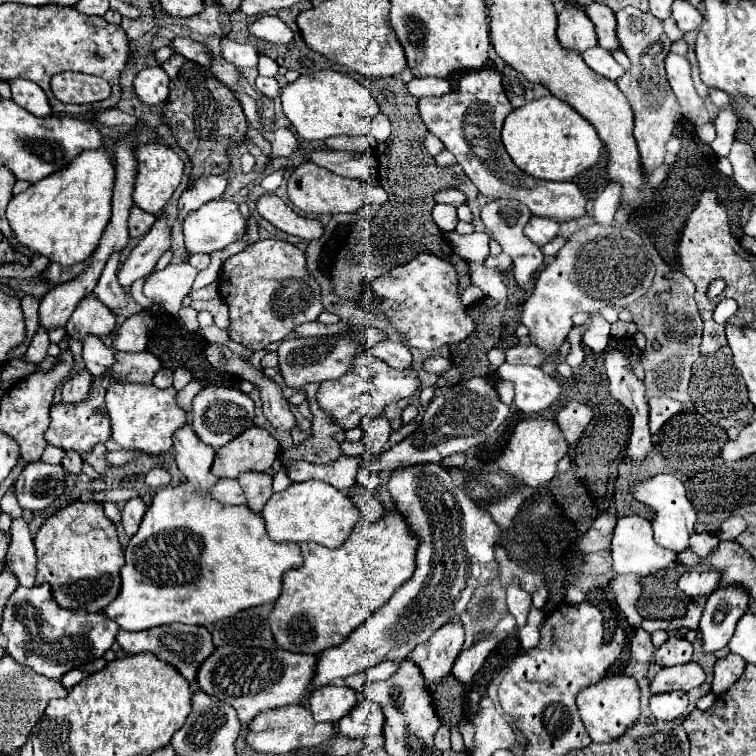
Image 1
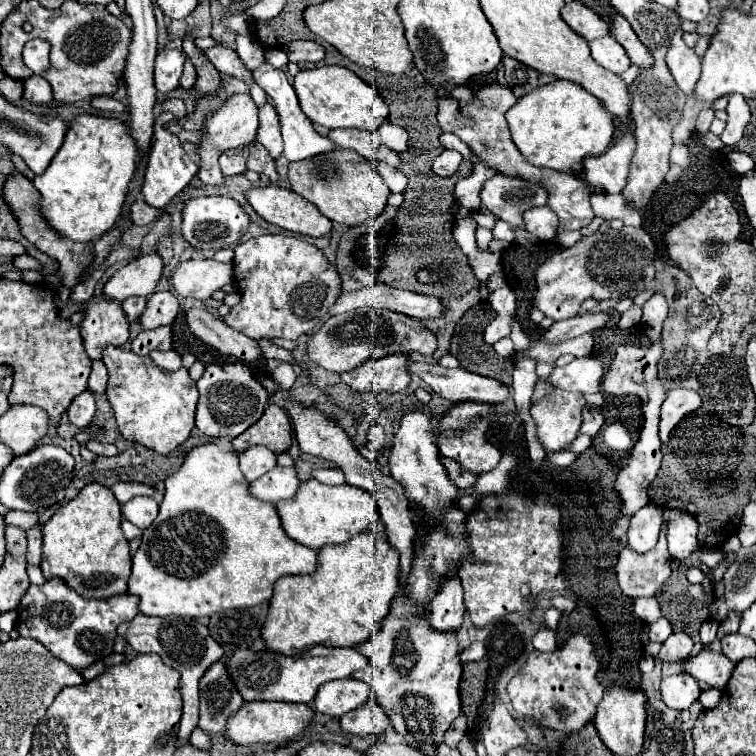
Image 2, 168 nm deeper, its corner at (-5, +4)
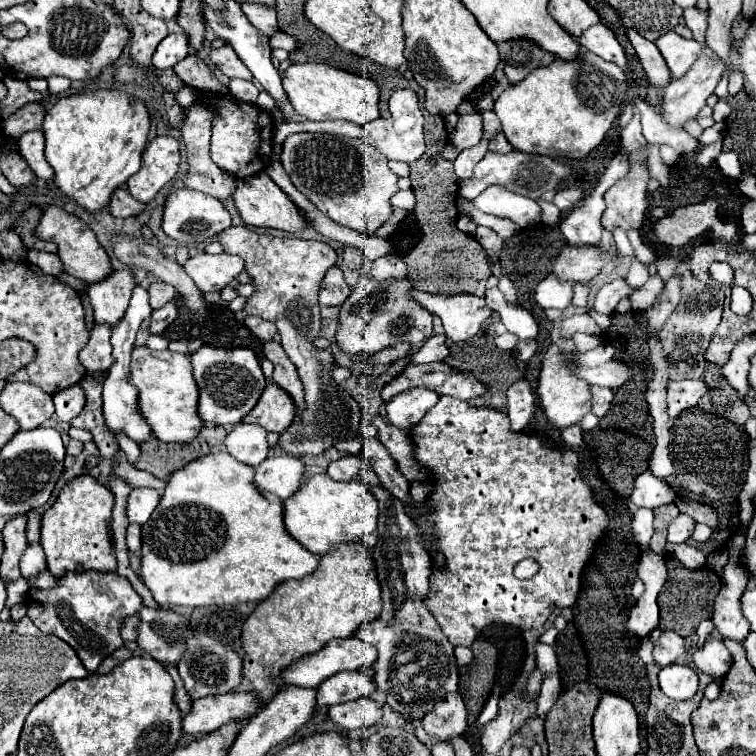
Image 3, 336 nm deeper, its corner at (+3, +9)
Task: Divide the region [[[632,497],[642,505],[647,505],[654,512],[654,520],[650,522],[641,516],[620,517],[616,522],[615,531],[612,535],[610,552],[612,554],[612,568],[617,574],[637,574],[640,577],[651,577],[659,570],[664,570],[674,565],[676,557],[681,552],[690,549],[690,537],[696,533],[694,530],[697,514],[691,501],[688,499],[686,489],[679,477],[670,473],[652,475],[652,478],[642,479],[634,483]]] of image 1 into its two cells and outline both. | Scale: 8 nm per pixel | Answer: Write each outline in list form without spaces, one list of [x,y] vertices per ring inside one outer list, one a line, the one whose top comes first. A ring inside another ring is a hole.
[[[661,473],[652,475],[652,478],[642,479],[642,481],[634,483],[632,497],[640,504],[647,505],[654,512],[652,528],[654,530],[655,542],[659,546],[670,550],[676,556],[690,549],[690,537],[696,533],[694,525],[697,520],[697,514],[679,477],[670,473]]]
[[[641,516],[620,517],[612,535],[610,552],[612,568],[617,574],[637,574],[640,577],[651,577],[659,570],[664,570],[676,562],[676,554],[659,546],[654,539],[652,522]]]

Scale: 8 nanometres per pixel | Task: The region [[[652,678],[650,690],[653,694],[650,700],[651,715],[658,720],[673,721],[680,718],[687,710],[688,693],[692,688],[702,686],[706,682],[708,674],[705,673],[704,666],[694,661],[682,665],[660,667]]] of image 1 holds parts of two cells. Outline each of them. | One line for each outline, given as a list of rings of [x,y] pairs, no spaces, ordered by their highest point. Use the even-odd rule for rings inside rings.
[[[694,661],[682,665],[660,667],[658,671],[650,684],[652,694],[666,693],[673,690],[689,692],[692,688],[702,686],[708,677],[704,666]]]
[[[684,690],[653,694],[650,700],[651,715],[658,720],[673,721],[687,710],[688,693]]]

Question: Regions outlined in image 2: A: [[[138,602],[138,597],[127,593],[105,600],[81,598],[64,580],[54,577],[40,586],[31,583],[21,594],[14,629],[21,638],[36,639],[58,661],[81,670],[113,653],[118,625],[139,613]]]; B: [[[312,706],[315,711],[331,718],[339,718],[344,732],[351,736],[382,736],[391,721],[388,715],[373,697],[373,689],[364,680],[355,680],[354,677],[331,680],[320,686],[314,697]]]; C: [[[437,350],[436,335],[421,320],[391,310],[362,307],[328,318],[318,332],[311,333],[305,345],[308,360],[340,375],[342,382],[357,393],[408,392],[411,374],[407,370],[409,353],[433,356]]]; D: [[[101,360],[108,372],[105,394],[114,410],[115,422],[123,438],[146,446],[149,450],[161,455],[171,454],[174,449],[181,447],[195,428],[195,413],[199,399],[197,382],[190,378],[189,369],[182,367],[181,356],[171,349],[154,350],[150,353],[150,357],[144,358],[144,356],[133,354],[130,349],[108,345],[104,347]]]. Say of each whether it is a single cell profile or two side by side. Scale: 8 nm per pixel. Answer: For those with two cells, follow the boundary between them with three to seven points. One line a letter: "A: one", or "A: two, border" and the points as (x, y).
A: one
B: two, border (372, 697), (366, 699), (339, 718)
C: two, border (407, 354), (397, 352), (377, 358), (368, 358), (353, 369), (344, 371), (341, 375)
D: two, border (151, 356), (151, 359), (166, 371), (174, 371), (181, 367)

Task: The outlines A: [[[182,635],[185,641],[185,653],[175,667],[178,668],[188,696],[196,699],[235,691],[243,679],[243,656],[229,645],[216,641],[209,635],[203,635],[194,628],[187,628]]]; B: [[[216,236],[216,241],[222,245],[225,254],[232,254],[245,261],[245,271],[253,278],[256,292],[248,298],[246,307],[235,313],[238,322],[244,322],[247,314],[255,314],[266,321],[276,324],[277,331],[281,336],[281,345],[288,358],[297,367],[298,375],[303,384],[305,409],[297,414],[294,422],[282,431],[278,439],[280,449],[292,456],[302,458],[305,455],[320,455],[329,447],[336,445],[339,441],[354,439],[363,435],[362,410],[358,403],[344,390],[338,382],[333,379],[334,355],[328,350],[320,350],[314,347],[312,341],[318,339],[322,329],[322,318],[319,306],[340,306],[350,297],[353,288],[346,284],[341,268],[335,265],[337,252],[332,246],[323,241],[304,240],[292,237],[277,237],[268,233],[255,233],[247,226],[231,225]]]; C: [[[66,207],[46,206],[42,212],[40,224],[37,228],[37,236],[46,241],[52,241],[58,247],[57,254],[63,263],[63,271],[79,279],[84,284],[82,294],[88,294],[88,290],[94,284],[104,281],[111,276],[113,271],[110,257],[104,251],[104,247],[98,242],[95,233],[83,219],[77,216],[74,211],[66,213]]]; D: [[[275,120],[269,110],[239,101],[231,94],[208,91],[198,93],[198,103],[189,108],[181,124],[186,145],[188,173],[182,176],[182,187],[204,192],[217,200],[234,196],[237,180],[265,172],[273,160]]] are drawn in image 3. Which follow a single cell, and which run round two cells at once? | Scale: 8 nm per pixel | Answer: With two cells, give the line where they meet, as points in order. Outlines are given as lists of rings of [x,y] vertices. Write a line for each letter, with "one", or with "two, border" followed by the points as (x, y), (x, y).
A: one
B: two, border (334, 263), (323, 275), (316, 290), (319, 305)
C: one
D: two, border (198, 103), (202, 103), (212, 113), (210, 157), (236, 180)

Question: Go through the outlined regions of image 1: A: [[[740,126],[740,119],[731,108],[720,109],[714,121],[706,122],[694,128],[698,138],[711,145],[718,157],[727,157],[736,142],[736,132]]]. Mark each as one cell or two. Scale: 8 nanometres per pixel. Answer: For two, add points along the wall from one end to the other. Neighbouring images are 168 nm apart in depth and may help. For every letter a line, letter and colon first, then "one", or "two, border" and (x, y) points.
A: two, border (714, 121), (715, 137), (711, 144)

